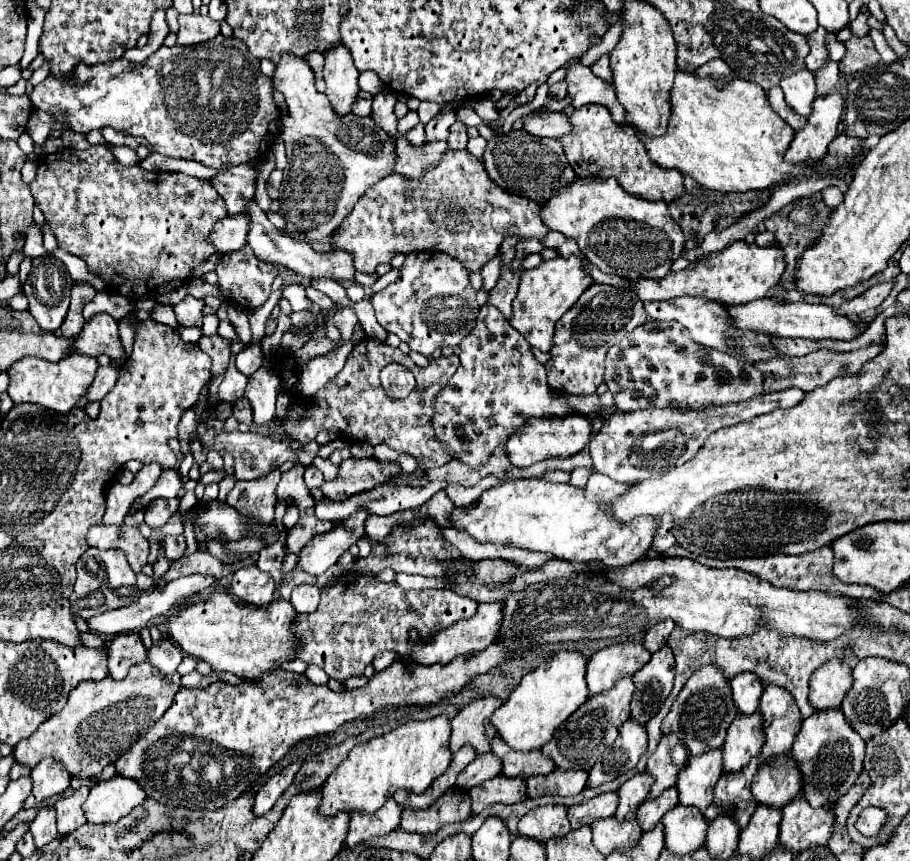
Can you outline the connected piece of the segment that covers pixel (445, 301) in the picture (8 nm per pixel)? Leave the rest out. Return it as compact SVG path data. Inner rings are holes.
M408 253L400 269L400 279L370 295L378 323L398 335L412 351L430 357L438 347L460 345L478 317L476 291L468 281L468 271L446 253Z

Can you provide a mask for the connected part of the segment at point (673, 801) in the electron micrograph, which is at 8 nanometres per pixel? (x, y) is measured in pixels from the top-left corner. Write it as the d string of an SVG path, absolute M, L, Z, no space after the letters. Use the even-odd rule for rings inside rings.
M666 789L658 799L646 799L638 811L636 811L636 821L642 827L642 831L654 829L660 819L678 805L678 791L676 789Z

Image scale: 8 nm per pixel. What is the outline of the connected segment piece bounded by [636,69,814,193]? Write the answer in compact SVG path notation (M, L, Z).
M676 69L676 79L670 91L670 121L668 129L660 137L650 137L636 129L638 139L644 143L650 159L666 169L676 169L682 175L690 175L694 181L704 185L706 189L714 191L756 191L766 189L772 185L786 183L790 179L808 177L812 173L814 163L810 165L786 165L782 161L782 153L790 147L790 141L794 139L794 129L780 119L770 103L768 95L762 91L760 85L754 85L750 81L744 81L740 77L734 77L730 81L718 81L714 77L700 77L694 71L682 71Z

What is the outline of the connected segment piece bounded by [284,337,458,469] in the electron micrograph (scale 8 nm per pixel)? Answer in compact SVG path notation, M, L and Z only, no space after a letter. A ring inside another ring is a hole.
M370 337L362 339L358 345L354 345L352 353L346 359L344 369L334 379L330 379L310 401L306 401L308 403L306 419L302 423L286 423L284 429L288 431L290 437L308 443L316 439L318 431L334 427L346 439L388 443L396 451L410 453L418 459L420 469L446 465L452 457L450 453L446 453L446 449L438 447L438 443L434 441L434 431L430 429L430 399L434 397L434 393L438 393L438 389L442 389L442 385L446 385L456 367L458 367L456 355L438 357L432 359L426 367L420 367L400 349L394 349ZM388 363L400 363L408 367L416 377L416 389L404 401L388 399L380 387L378 375L382 367Z

